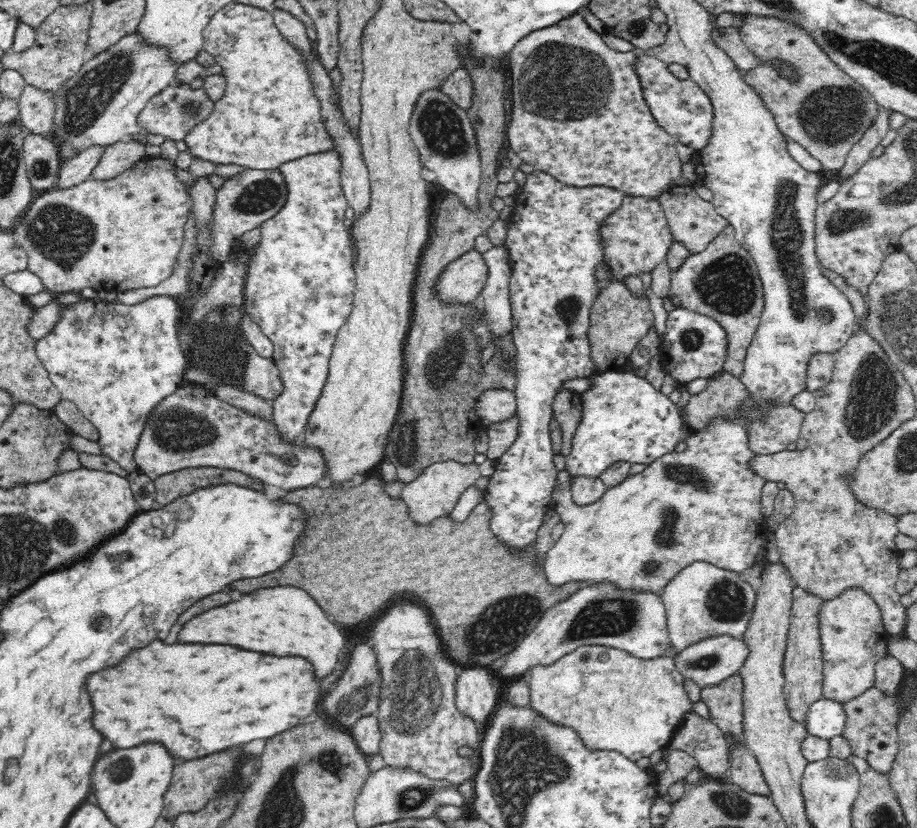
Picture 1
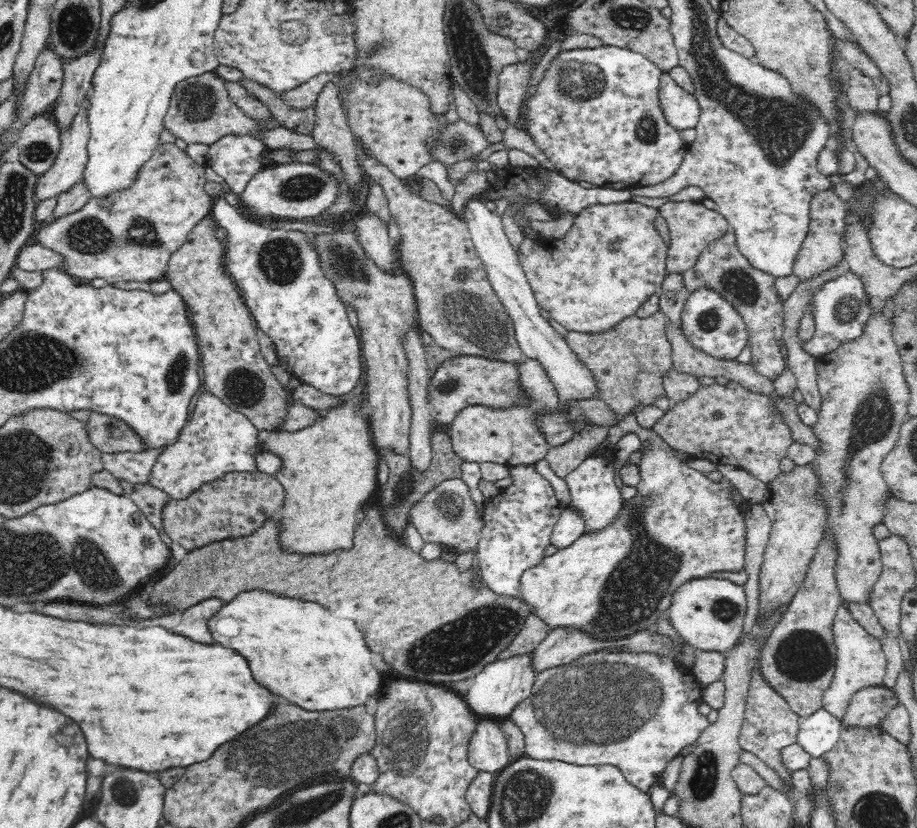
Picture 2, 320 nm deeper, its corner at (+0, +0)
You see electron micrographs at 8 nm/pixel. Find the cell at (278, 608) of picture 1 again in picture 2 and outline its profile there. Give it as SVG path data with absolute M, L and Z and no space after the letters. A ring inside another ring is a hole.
M266 589L238 593L208 620L208 633L222 646L234 648L250 662L252 674L278 696L300 704L306 710L334 710L364 705L369 696L379 697L383 675L372 665L371 650L352 620L334 616L328 608L268 592Z

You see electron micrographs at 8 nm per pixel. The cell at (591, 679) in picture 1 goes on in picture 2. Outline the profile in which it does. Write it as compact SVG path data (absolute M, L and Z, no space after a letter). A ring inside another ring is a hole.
M599 653L595 656L584 657L578 662L570 665L560 665L541 670L536 676L536 682L532 688L531 696L524 698L515 710L510 714L514 723L522 729L524 733L525 754L533 759L548 760L556 759L559 761L569 762L578 766L596 766L600 764L612 764L620 768L622 774L634 786L643 791L649 792L650 786L654 782L660 782L661 774L664 772L669 762L680 754L680 751L686 746L694 744L695 740L703 733L703 730L709 725L706 716L701 715L698 706L702 702L701 693L703 686L695 679L691 671L684 666L679 666L674 661L667 658L660 658L653 654L636 654L636 653Z

